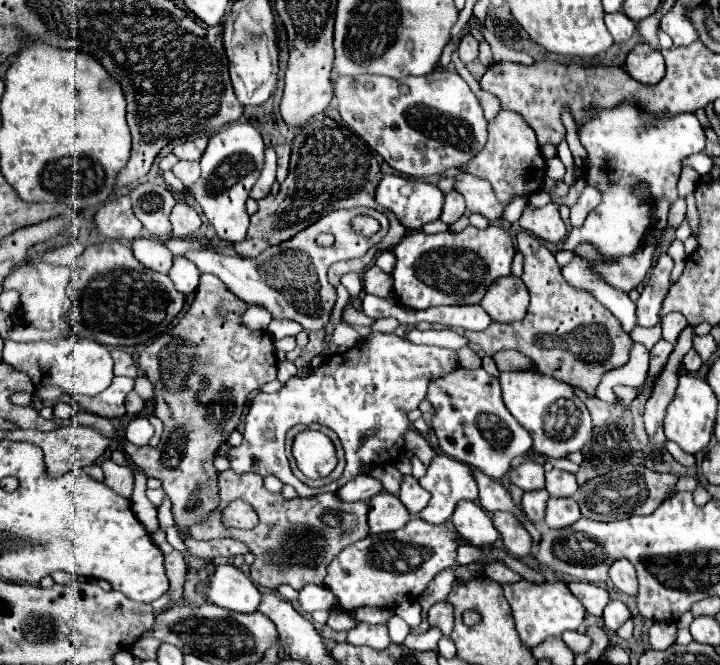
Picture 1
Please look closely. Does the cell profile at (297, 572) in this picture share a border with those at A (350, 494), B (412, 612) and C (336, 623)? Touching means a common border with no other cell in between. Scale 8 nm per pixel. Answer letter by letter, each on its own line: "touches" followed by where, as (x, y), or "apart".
A: touches (349, 502)
B: apart
C: apart

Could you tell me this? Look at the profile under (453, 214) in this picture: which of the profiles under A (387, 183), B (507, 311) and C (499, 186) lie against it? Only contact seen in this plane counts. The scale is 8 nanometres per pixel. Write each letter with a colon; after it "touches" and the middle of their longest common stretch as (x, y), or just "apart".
A: touches (442, 205)
B: apart
C: apart

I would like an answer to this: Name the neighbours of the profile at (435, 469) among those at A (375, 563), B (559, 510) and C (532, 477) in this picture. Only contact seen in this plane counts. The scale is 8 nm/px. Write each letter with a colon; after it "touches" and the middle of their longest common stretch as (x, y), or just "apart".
A: touches (432, 523)
B: apart
C: apart

